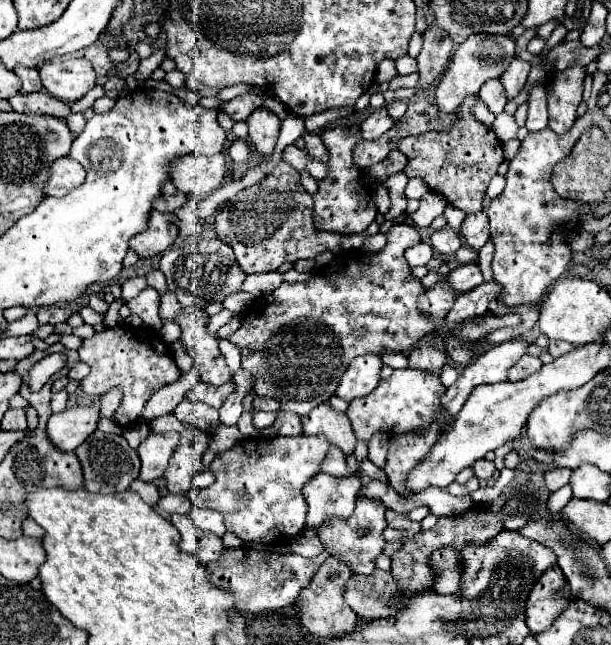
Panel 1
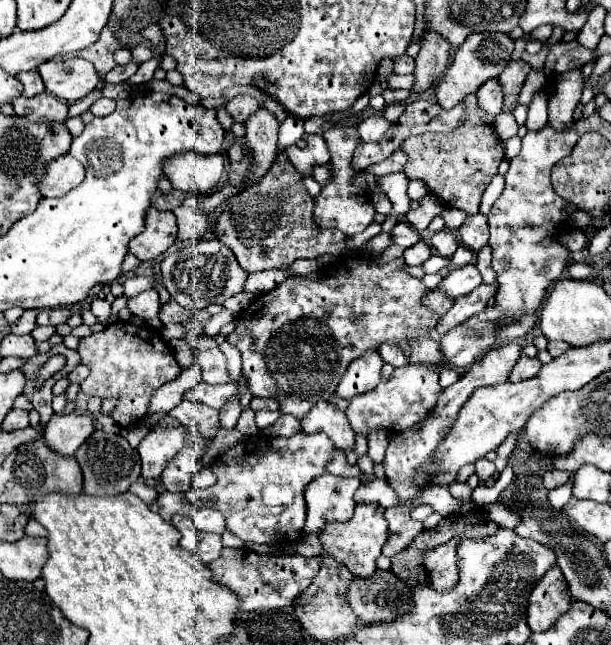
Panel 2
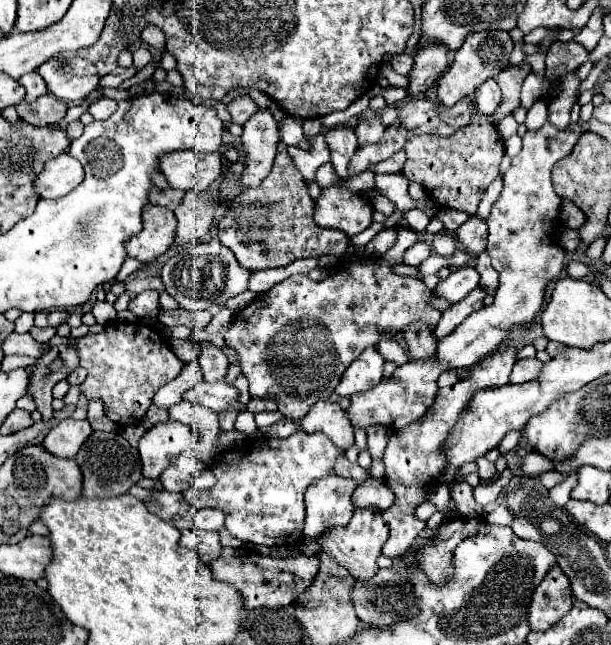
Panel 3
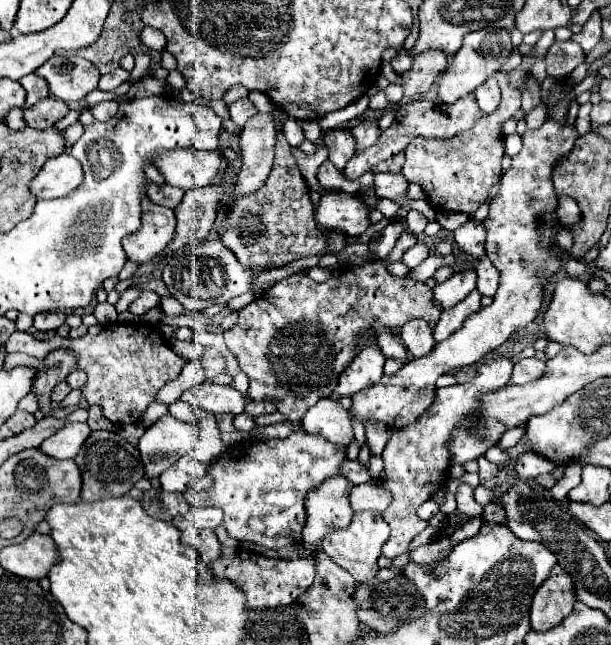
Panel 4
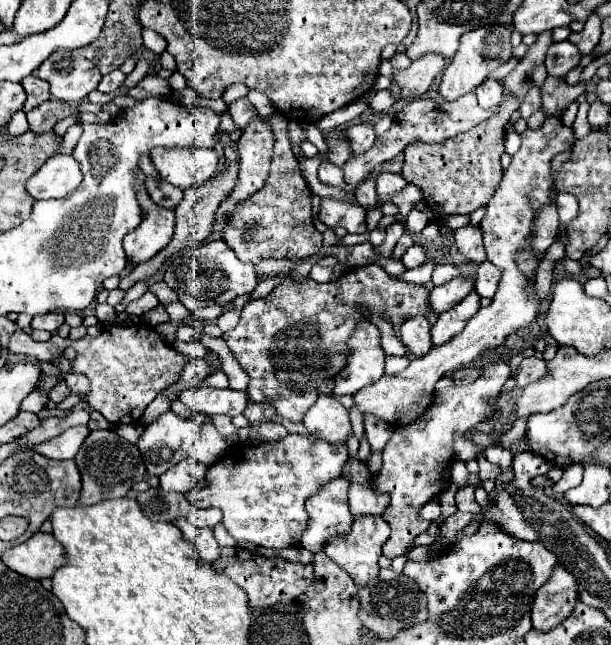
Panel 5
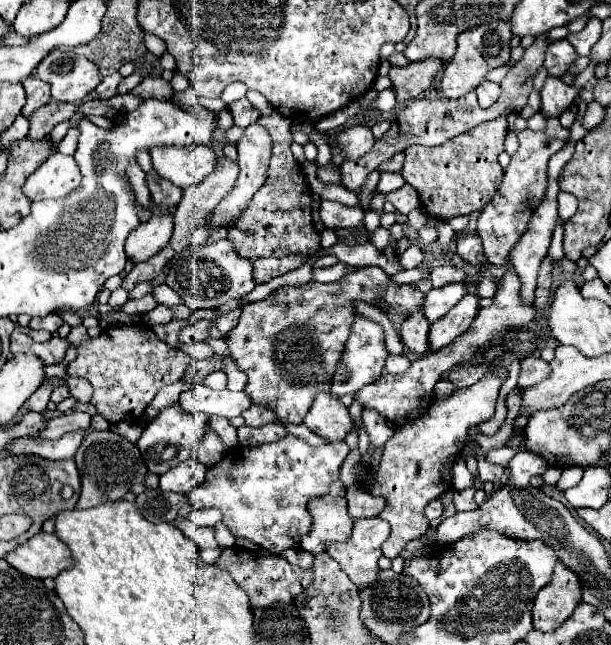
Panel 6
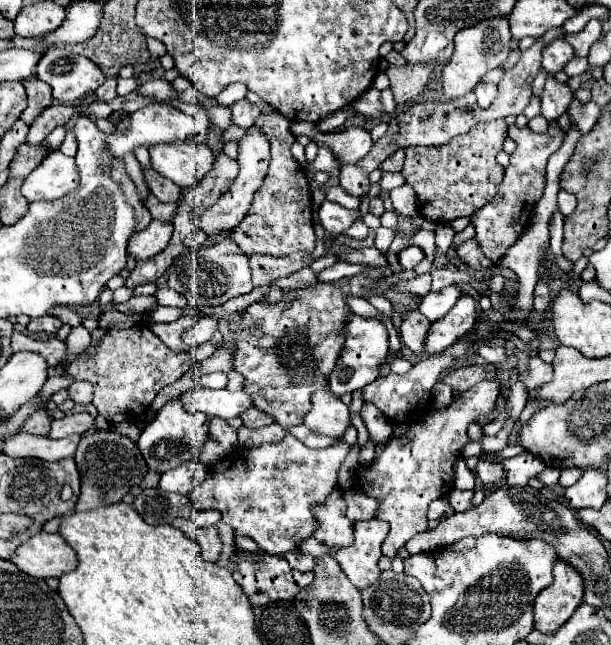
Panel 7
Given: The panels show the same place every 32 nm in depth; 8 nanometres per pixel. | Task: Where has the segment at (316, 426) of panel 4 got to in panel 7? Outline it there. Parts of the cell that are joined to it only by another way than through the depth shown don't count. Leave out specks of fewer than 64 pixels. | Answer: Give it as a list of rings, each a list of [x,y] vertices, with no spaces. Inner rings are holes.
[[[316,392],[312,396],[312,410],[306,414],[304,424],[322,436],[342,440],[344,432],[352,426],[348,406],[332,392]]]

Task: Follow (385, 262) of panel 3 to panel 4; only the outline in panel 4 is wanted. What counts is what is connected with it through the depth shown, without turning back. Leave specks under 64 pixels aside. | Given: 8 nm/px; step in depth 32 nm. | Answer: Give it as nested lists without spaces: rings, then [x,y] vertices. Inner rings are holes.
[[[404,230],[404,232],[400,234],[396,246],[390,250],[390,254],[388,254],[384,260],[368,260],[364,266],[344,266],[344,268],[338,272],[338,276],[330,276],[330,278],[328,278],[326,282],[322,282],[322,284],[316,284],[312,278],[308,278],[308,274],[294,274],[294,276],[290,276],[290,278],[286,278],[286,280],[274,284],[264,296],[256,298],[256,300],[250,302],[248,306],[244,306],[244,308],[240,310],[238,324],[236,324],[234,328],[226,330],[226,332],[224,332],[224,338],[226,338],[228,350],[236,356],[236,360],[238,360],[242,372],[250,378],[250,388],[248,388],[250,398],[252,398],[252,400],[272,400],[272,402],[278,406],[278,412],[284,414],[286,420],[290,420],[290,422],[300,422],[302,416],[308,412],[310,406],[314,406],[320,398],[332,396],[332,392],[334,392],[334,388],[336,388],[336,384],[338,384],[338,376],[344,372],[344,368],[346,368],[346,366],[354,360],[354,356],[360,352],[360,344],[358,344],[358,342],[366,342],[366,340],[372,340],[372,338],[374,338],[372,334],[362,334],[364,328],[374,328],[374,322],[380,322],[380,324],[386,326],[386,328],[402,328],[408,320],[414,320],[414,318],[422,318],[422,320],[426,320],[430,326],[434,326],[434,324],[438,322],[438,318],[440,318],[440,310],[432,304],[432,290],[430,290],[424,282],[418,282],[418,280],[414,280],[414,278],[398,278],[398,276],[392,276],[392,274],[388,272],[388,268],[386,268],[386,264],[392,264],[392,262],[396,262],[396,260],[402,260],[402,254],[404,254],[412,244],[416,244],[416,242],[418,242],[418,238],[416,238],[412,232],[406,232],[406,230]]]

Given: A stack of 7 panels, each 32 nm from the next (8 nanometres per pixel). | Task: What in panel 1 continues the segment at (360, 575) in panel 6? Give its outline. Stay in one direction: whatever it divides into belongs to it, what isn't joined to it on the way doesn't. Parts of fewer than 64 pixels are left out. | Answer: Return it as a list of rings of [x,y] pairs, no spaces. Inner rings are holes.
[[[360,496],[352,516],[348,516],[348,518],[340,518],[340,516],[328,518],[318,528],[318,536],[320,536],[322,544],[324,544],[324,548],[332,550],[332,554],[336,558],[348,562],[352,572],[372,574],[374,572],[374,558],[384,550],[384,538],[382,538],[382,532],[386,528],[384,512],[386,512],[386,506],[380,500]]]

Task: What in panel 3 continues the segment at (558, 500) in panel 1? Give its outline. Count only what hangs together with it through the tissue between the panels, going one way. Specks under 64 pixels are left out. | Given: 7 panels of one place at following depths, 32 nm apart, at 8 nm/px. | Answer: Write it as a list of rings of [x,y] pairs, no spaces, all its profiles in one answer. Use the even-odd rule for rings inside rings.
[[[576,470],[574,472],[568,472],[566,480],[550,490],[552,504],[556,504],[558,508],[564,508],[564,504],[570,500],[570,492],[572,492],[574,486],[576,486]]]

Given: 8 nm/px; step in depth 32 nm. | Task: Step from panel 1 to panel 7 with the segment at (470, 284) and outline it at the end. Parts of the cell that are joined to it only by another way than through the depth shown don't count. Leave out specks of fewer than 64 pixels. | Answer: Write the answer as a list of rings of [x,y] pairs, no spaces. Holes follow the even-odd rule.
[[[452,284],[452,286],[446,286],[442,288],[440,292],[430,292],[422,298],[420,302],[420,312],[430,320],[430,322],[436,322],[438,318],[442,318],[450,308],[452,304],[458,302],[458,298],[462,296],[462,290],[458,284]]]

